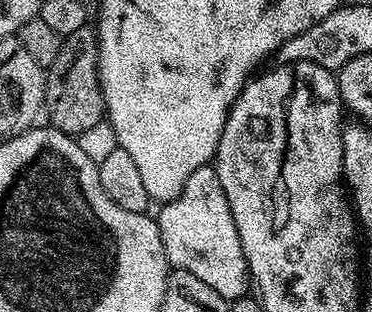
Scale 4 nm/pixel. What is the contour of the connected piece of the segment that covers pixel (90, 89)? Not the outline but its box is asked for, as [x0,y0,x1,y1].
[43,24,106,136]

